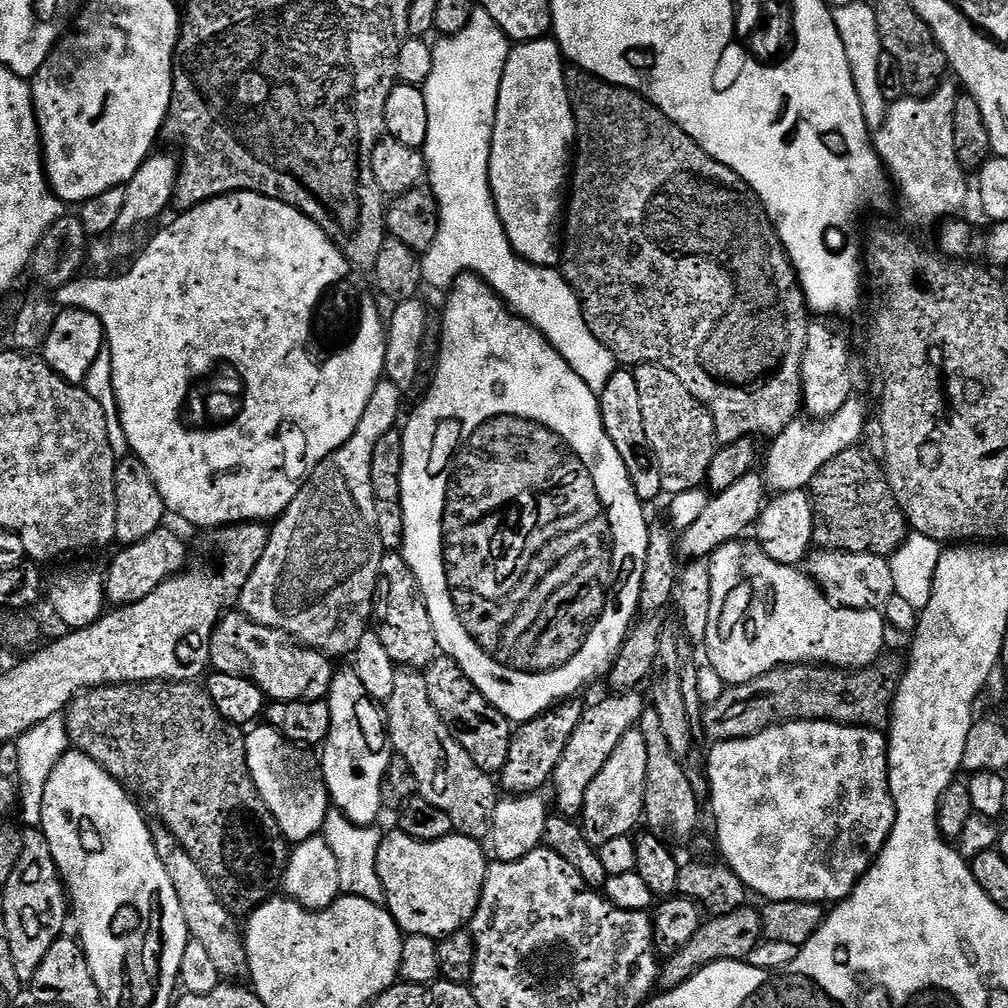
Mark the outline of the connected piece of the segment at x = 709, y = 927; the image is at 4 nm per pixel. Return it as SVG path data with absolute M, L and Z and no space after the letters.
M745 906L730 914L705 919L698 934L694 934L694 938L690 938L690 942L686 942L686 946L682 946L682 950L678 950L678 954L667 957L663 961L658 981L659 987L671 990L682 986L682 982L694 978L694 974L698 974L714 962L722 962L723 960L747 961L750 950L754 950L754 946L760 944L764 935L764 927L760 917L761 909L752 907Z

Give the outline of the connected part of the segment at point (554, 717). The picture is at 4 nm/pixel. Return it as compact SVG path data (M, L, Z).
M570 698L515 729L506 766L498 776L501 789L505 789L505 793L512 796L533 795L551 781L553 770L557 768L566 744L584 713L585 705L579 704L580 702L579 699Z

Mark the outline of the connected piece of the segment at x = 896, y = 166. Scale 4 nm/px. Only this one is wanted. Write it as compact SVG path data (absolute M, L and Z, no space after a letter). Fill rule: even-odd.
M951 83L941 84L933 96L905 98L893 103L886 114L886 122L874 132L874 143L876 152L880 155L880 162L898 193L899 203L900 200L904 203L904 212L912 224L932 224L935 220L947 221L955 217L952 216L955 212L962 211L964 203L968 200L968 176L958 160L954 146L954 116L958 88L955 83Z

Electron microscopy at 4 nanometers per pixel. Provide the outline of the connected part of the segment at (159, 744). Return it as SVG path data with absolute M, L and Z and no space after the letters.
M170 680L167 682L149 682L147 684L106 684L103 688L90 688L86 692L81 692L66 709L66 719L71 747L77 752L86 754L91 760L97 760L107 772L121 782L133 780L146 795L152 799L152 808L160 815L159 823L165 828L171 828L176 835L176 841L181 844L202 866L202 874L210 878L214 890L220 895L220 901L237 918L247 918L251 916L254 909L262 906L267 900L273 899L281 891L284 882L284 871L288 865L290 855L290 845L280 832L280 827L276 825L276 819L266 806L266 802L258 794L254 786L254 778L248 769L248 759L246 758L245 733L241 725L231 724L214 706L210 698L207 687L196 682L186 680Z

